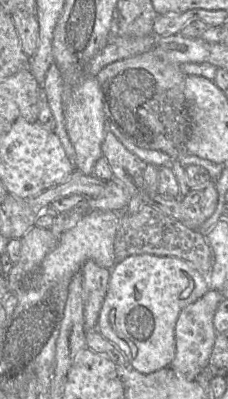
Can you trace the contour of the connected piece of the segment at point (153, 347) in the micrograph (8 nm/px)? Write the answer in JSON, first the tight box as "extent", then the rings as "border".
{"extent":[96,254,210,374],"border":[[[154,254],[126,257],[110,269],[107,292],[101,307],[96,330],[112,342],[137,371],[148,374],[171,366],[175,356],[175,326],[180,312],[210,289],[208,276],[183,259]]]}

